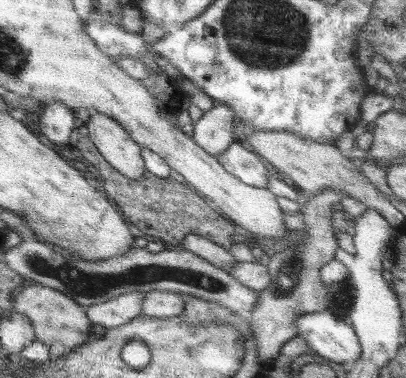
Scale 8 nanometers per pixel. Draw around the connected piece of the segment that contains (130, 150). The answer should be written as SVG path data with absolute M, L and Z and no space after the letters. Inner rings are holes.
M92 111L86 127L96 149L115 170L134 181L142 178L146 170L142 147L122 124L102 112Z

